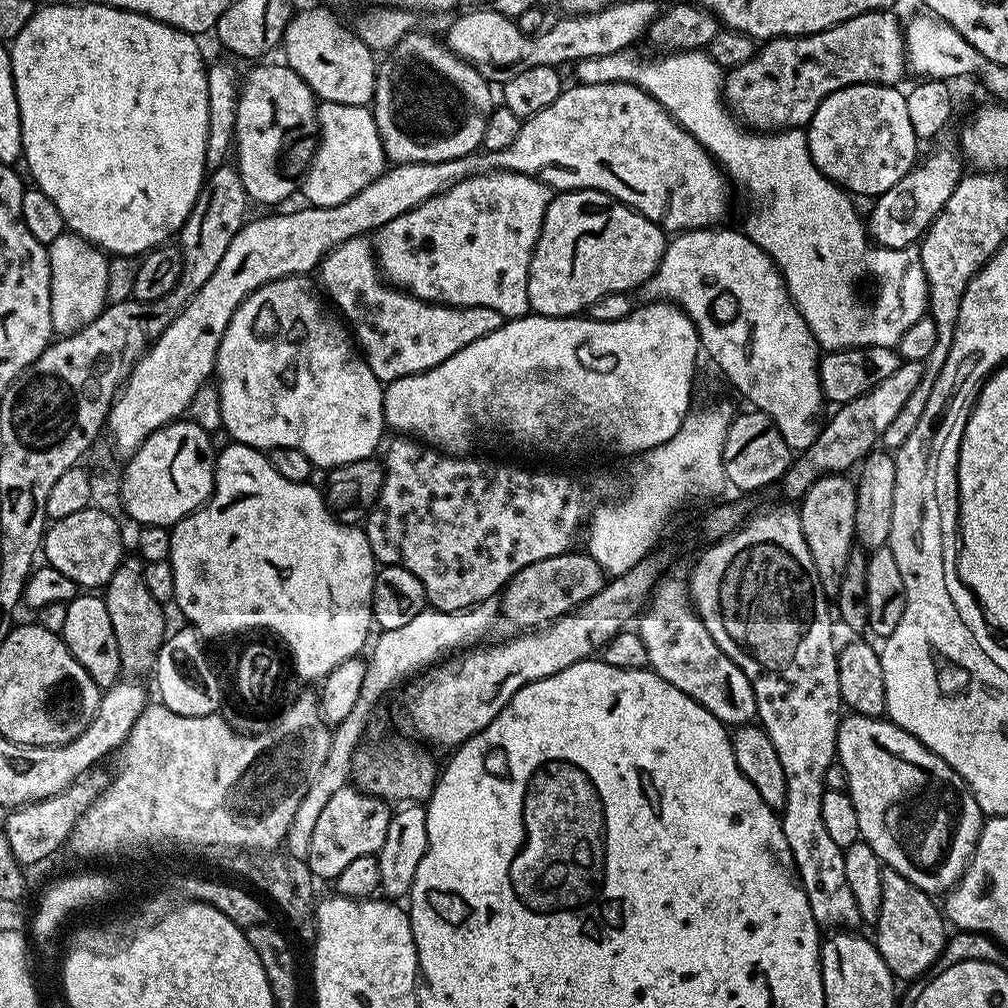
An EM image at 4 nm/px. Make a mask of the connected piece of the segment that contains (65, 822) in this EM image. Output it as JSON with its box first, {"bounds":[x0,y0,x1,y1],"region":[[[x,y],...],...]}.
{"bounds":[2,774,106,865],"region":[[[89,774],[74,781],[62,794],[54,794],[45,800],[23,804],[20,808],[11,809],[2,823],[2,829],[9,839],[14,858],[25,865],[40,864],[47,856],[52,856],[60,847],[69,843],[76,823],[97,796],[103,791],[106,780],[97,774]]]}

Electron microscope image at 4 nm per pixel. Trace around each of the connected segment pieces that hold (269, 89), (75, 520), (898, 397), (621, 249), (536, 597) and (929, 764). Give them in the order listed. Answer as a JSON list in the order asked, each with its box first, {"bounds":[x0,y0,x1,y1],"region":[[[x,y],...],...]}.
[{"bounds":[234,62,318,204],"region":[[[260,62],[243,77],[238,98],[238,118],[234,141],[234,166],[242,178],[249,201],[280,204],[292,196],[292,180],[280,169],[280,151],[287,144],[317,131],[318,98],[287,63]]]},{"bounds":[42,506,126,590],"region":[[[89,506],[78,510],[78,514],[70,514],[70,518],[51,521],[42,545],[46,563],[54,566],[54,570],[62,570],[66,578],[74,578],[74,582],[84,590],[100,590],[107,586],[114,570],[118,570],[126,556],[119,522],[110,513],[96,507]]]},{"bounds":[782,361,924,502],"region":[[[903,361],[898,370],[890,374],[890,378],[878,382],[878,386],[874,386],[866,394],[839,405],[835,409],[836,413],[827,417],[816,441],[809,448],[803,449],[786,470],[782,489],[792,502],[803,500],[818,478],[847,473],[847,468],[855,469],[880,444],[882,434],[886,434],[886,426],[890,426],[894,418],[898,418],[902,405],[910,399],[921,382],[924,370],[924,363]]]},{"bounds":[528,188,666,316],"region":[[[574,188],[560,190],[548,203],[546,218],[538,234],[538,242],[530,258],[528,271],[528,306],[537,316],[574,316],[583,313],[598,298],[615,292],[631,293],[632,288],[647,285],[656,273],[664,253],[666,233],[650,218],[627,208],[621,200],[615,200],[598,190]]]},{"bounds":[499,550,606,630],"region":[[[569,550],[554,558],[542,558],[542,562],[530,562],[530,566],[515,572],[499,593],[500,616],[508,619],[516,630],[535,630],[556,620],[559,616],[565,616],[567,612],[572,612],[580,604],[594,598],[594,594],[598,594],[598,590],[602,590],[606,582],[604,571],[602,566],[598,566],[598,562],[594,562],[594,558],[588,556],[587,551],[576,551]]]},{"bounds":[836,715,986,892],"region":[[[845,715],[836,739],[836,760],[844,772],[848,797],[854,802],[854,811],[858,813],[860,838],[867,842],[874,854],[878,854],[881,864],[902,874],[902,878],[923,892],[951,892],[972,861],[986,819],[964,779],[946,761],[938,758],[938,754],[922,746],[918,738],[887,718]]]}]

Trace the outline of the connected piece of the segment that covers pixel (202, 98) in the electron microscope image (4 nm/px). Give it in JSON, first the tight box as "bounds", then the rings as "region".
{"bounds":[10,2,208,258],"region":[[[96,2],[96,4],[48,4],[45,8],[37,7],[32,13],[30,22],[26,22],[26,26],[22,26],[22,34],[18,34],[10,41],[12,77],[14,78],[14,86],[16,87],[18,110],[20,111],[20,137],[22,138],[23,163],[28,163],[28,168],[32,171],[33,178],[36,179],[33,180],[35,187],[41,188],[46,194],[46,198],[50,198],[50,202],[54,202],[54,206],[58,206],[58,210],[62,210],[65,229],[69,232],[75,232],[83,240],[88,240],[89,243],[96,245],[105,254],[111,254],[116,258],[140,258],[151,252],[152,249],[161,247],[161,245],[171,241],[179,233],[181,226],[186,222],[186,218],[194,206],[194,202],[200,197],[200,190],[204,187],[206,179],[206,134],[208,133],[206,78],[208,77],[208,70],[206,59],[204,60],[203,54],[200,53],[196,40],[197,37],[193,33],[172,28],[168,24],[163,24],[154,18],[144,16],[141,12],[128,12],[125,8],[111,8],[102,2]]]}

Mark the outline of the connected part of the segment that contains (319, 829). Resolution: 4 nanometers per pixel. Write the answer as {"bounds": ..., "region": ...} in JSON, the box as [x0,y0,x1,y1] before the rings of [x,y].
{"bounds":[307,786,393,882],"region":[[[355,786],[337,790],[330,797],[329,804],[323,808],[322,815],[318,817],[318,822],[314,826],[314,834],[310,837],[307,862],[313,877],[320,882],[323,880],[335,881],[336,876],[342,874],[342,870],[346,870],[346,866],[350,862],[355,862],[357,858],[366,858],[380,853],[382,842],[386,842],[386,830],[390,830],[392,814],[393,809],[390,807],[389,801],[379,800],[376,796],[366,796]]]}

